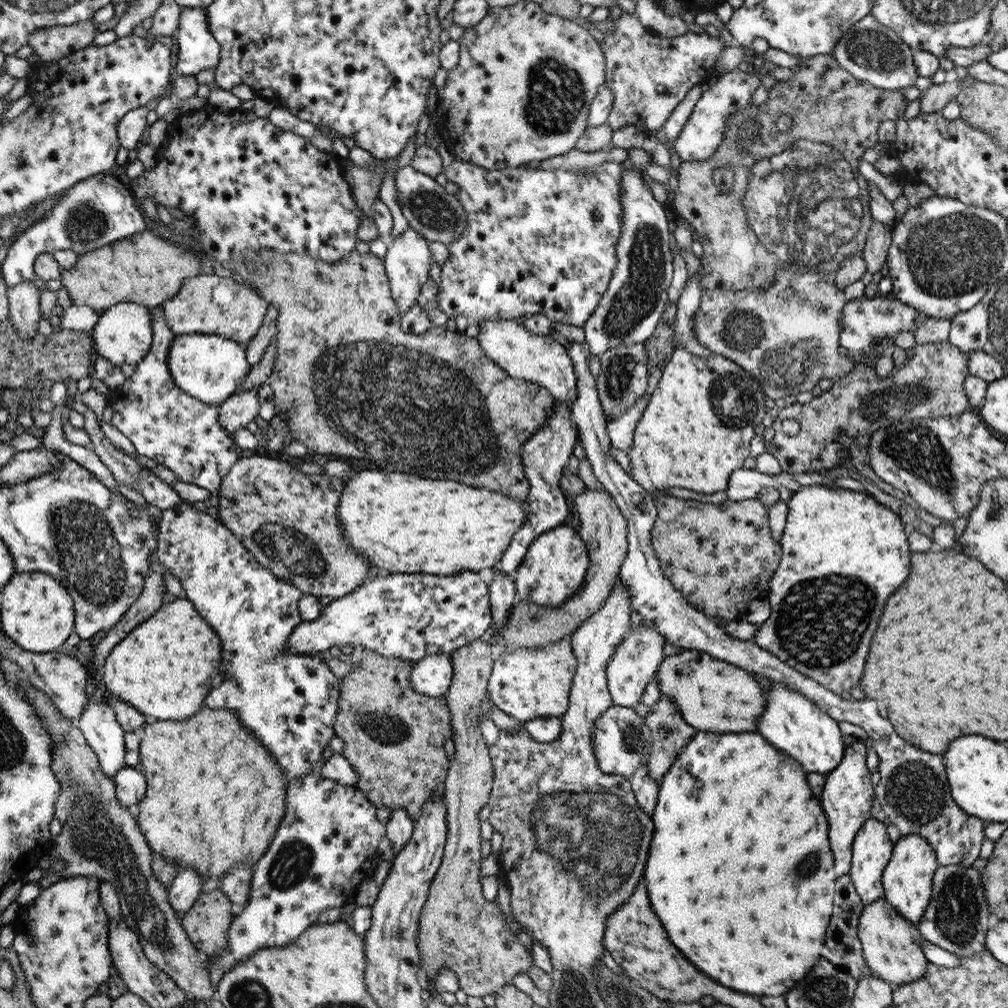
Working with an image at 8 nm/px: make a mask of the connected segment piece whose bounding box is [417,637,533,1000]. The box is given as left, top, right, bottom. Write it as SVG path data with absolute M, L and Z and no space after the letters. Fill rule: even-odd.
M486 638L476 639L451 654L453 664L453 677L446 694L450 720L454 729L453 741L456 746L455 758L451 760L451 766L445 779L445 804L446 823L448 824L448 836L444 847L442 863L439 866L435 878L429 887L428 899L422 907L420 921L418 921L418 952L420 952L419 980L423 986L423 998L428 999L430 984L436 984L436 978L442 968L450 968L457 974L459 988L468 997L482 997L486 994L494 995L498 990L511 985L513 978L528 972L533 964L530 950L520 943L518 934L512 934L508 930L506 918L496 902L486 901L482 895L480 867L483 858L480 855L480 831L479 814L482 808L487 807L493 788L493 765L489 756L489 748L484 742L484 735L480 730L479 712L480 702L487 694L487 682L491 675L493 662L491 655L492 645Z

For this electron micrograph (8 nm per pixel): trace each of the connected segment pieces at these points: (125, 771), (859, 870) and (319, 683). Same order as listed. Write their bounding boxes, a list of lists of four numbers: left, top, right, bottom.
[[113,765,148,818],[848,816,894,905],[156,503,342,784]]

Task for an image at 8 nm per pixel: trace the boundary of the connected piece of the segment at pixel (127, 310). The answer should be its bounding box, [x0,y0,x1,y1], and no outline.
[92,302,153,365]

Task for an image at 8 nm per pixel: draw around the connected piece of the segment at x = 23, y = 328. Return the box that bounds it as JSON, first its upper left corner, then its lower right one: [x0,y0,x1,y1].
[9,281,41,338]

